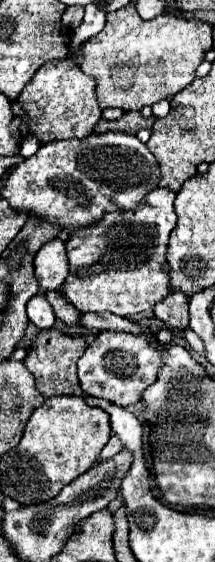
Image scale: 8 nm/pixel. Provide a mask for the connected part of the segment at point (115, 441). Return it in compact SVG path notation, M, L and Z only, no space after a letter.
M113 434L113 436L111 436L111 440L107 442L107 446L103 448L103 452L101 452L99 460L111 458L111 454L117 454L121 448L123 448L123 446L121 446L121 440L119 440L119 436L117 436L117 434Z

